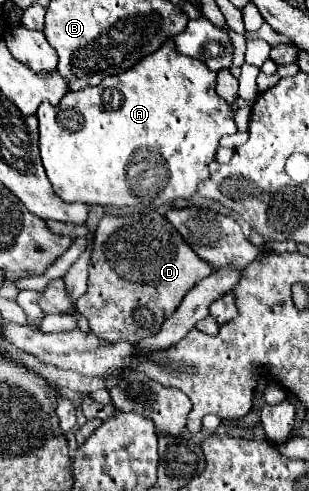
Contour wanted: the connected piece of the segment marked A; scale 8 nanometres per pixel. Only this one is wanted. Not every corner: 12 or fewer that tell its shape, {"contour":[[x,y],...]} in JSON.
{"contour":[[174,41],[38,107],[54,193],[190,199],[235,111]]}

